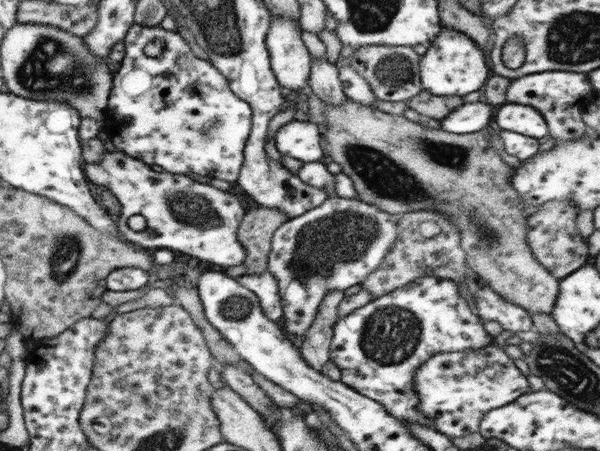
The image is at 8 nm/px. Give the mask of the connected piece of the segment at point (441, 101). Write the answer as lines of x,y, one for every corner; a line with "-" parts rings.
422,89
417,96
408,100
406,104
420,114
440,121
446,118
452,110
462,106
464,101
462,101
462,97
436,96

